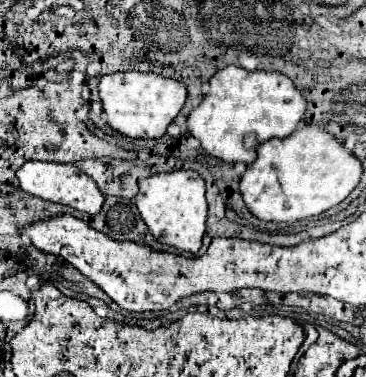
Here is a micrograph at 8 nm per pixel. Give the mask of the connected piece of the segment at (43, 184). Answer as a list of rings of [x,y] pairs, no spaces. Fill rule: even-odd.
[[[28,161],[16,171],[16,177],[20,181],[20,189],[26,191],[28,195],[34,195],[34,197],[40,197],[40,199],[52,201],[52,203],[62,203],[62,205],[68,205],[82,213],[88,213],[88,215],[96,215],[104,205],[104,195],[100,193],[96,183],[74,165]]]

